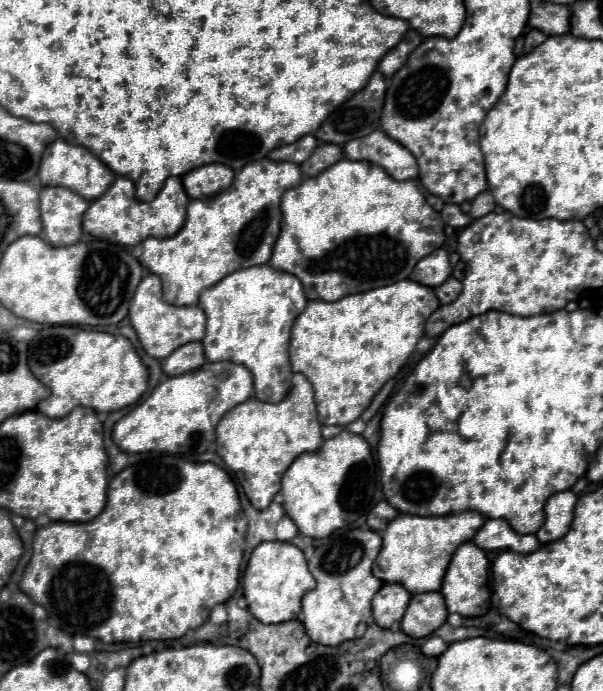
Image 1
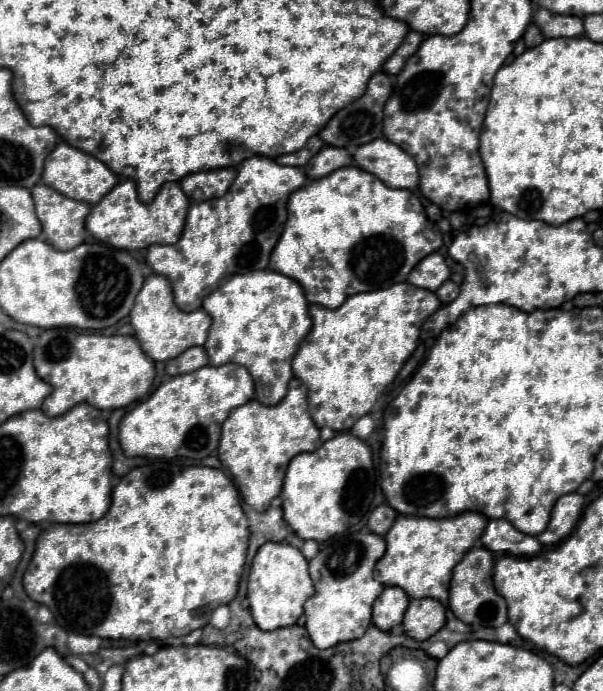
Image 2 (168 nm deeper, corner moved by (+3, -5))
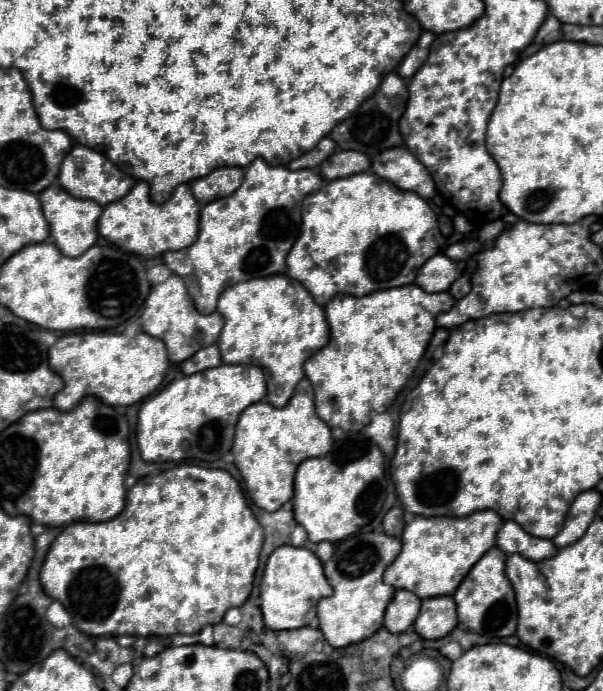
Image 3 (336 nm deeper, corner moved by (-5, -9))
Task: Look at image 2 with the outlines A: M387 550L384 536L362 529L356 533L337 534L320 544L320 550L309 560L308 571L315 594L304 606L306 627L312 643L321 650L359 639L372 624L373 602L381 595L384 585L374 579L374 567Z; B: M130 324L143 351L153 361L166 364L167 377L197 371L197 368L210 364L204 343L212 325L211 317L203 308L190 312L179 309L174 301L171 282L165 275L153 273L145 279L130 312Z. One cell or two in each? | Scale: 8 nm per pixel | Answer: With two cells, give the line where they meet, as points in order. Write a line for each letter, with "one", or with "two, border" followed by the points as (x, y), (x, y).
A: one
B: two, border (203, 346), (190, 346), (165, 363)

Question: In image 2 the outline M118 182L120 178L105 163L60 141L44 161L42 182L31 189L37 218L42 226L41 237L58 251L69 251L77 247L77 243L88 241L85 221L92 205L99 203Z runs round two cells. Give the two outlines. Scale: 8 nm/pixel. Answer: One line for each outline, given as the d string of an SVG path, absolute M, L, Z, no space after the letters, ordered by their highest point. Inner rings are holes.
M60 141L44 161L42 183L52 187L54 191L59 191L69 199L84 201L91 206L99 203L118 182L120 182L120 178L105 163L64 141Z
M42 182L32 187L31 195L35 201L35 209L37 209L37 218L41 222L42 234L47 243L52 244L58 251L69 251L73 247L77 247L77 243L88 241L88 231L86 231L85 221L91 210L89 203L84 201L76 201L69 199L59 191L54 191L52 187L48 187Z

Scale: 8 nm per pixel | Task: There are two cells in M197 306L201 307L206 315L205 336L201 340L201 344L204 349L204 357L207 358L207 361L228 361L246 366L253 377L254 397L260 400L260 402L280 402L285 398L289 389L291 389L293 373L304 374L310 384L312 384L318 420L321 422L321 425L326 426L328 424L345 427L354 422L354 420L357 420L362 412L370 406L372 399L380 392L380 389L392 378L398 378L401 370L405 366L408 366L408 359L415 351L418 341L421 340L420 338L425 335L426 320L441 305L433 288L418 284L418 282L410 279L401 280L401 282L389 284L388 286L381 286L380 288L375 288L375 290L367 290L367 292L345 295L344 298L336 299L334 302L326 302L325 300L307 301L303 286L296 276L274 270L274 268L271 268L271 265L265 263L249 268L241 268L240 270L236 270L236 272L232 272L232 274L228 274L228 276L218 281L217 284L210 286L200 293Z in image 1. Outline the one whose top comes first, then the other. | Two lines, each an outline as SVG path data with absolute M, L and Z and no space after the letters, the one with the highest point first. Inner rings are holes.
M268 263L241 268L228 274L200 293L197 306L206 315L205 336L201 340L204 357L210 362L228 361L246 366L253 377L254 397L260 402L280 402L291 389L293 378L289 360L292 326L306 305L307 298L300 280L292 274L274 270Z
M410 279L381 286L367 292L345 295L334 302L307 301L302 314L296 318L291 330L289 360L292 373L301 373L312 384L314 400L321 425L345 427L370 406L372 399L392 378L398 378L401 370L425 335L426 320L440 307L433 288Z

